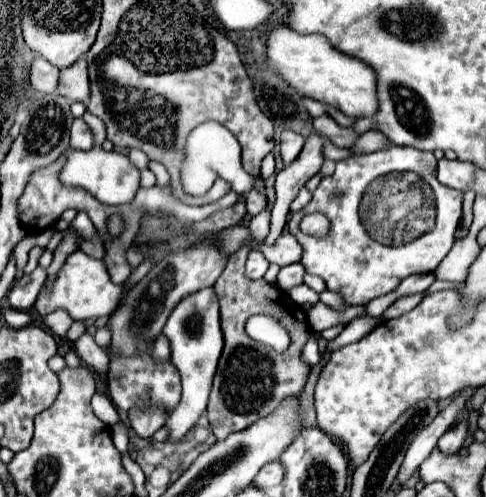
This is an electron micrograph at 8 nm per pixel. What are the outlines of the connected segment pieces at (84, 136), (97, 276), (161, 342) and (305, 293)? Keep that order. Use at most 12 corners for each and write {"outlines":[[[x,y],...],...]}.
{"outlines":[[[74,119],[70,145],[90,149],[92,133],[84,119]],[[74,251],[34,309],[74,321],[110,315],[122,287]],[[158,335],[152,357],[156,361],[170,359],[168,339]],[[306,285],[294,287],[288,293],[296,303],[315,305],[319,294]]]}

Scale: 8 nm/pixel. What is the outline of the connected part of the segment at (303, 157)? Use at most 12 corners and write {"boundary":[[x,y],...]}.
{"boundary":[[312,133],[298,159],[276,175],[272,245],[286,225],[294,195],[324,163],[324,137]]}

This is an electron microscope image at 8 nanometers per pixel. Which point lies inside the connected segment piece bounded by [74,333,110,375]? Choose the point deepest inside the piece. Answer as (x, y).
(95, 357)

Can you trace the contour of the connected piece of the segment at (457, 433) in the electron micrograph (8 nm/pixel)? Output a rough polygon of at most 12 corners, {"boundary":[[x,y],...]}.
{"boundary":[[466,421],[438,439],[444,455],[458,453],[464,445]]}

